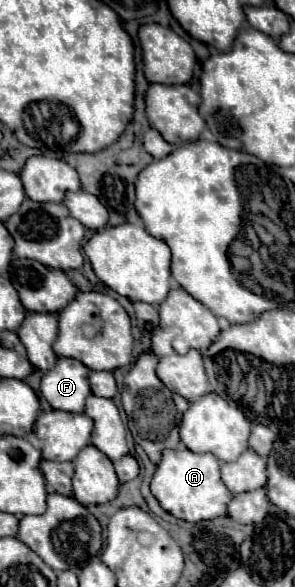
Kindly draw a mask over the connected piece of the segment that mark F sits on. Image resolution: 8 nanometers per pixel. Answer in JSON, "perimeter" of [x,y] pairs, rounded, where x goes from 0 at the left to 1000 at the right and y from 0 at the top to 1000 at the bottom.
{"perimeter":[[[200,610],[186,627],[153,634],[139,647],[139,671],[186,698],[275,705],[302,661],[302,627],[247,610]]]}

